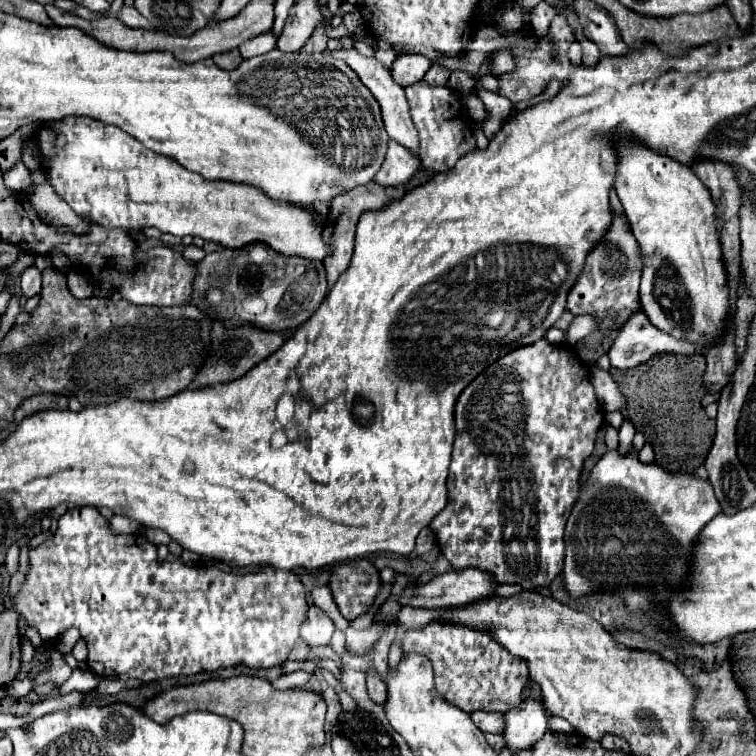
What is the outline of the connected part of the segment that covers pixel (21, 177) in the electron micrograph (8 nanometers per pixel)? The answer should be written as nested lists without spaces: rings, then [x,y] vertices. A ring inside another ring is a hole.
[[[17,161],[9,171],[5,171],[5,185],[17,193],[29,193],[33,189],[31,171],[23,165],[23,161]]]

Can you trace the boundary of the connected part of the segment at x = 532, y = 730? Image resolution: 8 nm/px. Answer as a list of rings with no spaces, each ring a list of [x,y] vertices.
[[[525,699],[519,707],[505,713],[505,749],[511,755],[531,749],[547,731],[547,717],[541,701]]]

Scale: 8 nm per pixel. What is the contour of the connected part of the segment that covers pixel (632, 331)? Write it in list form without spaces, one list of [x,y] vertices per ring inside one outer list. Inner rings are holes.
[[[643,310],[633,314],[623,329],[620,331],[617,339],[613,341],[613,345],[608,351],[611,365],[617,369],[629,369],[629,367],[637,367],[639,363],[645,363],[649,357],[653,357],[655,353],[679,353],[679,355],[693,355],[697,351],[701,351],[703,347],[699,343],[691,343],[687,339],[675,339],[673,335],[657,329],[653,323],[649,323],[647,315]]]

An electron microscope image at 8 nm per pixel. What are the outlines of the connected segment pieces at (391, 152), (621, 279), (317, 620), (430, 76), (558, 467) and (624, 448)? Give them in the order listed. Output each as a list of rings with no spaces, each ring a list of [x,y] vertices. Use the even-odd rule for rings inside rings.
[[[389,141],[389,149],[385,155],[385,163],[375,175],[375,183],[387,187],[387,185],[403,185],[409,181],[409,177],[417,171],[419,159],[417,155],[399,145],[397,141]]]
[[[613,213],[611,231],[607,231],[603,243],[595,247],[587,257],[585,273],[577,279],[575,287],[571,289],[571,295],[567,299],[567,307],[575,315],[593,313],[599,319],[603,319],[603,329],[611,327],[623,327],[623,323],[629,319],[633,311],[639,309],[639,277],[641,277],[641,253],[635,237],[631,235],[629,227],[623,223],[623,219]],[[611,319],[617,319],[617,323],[611,323]]]
[[[311,605],[309,607],[309,619],[303,625],[303,639],[309,647],[319,647],[319,645],[329,645],[329,639],[335,631],[333,621],[327,617],[325,611],[321,611],[319,607]]]
[[[431,67],[429,71],[427,71],[427,75],[423,77],[423,81],[425,83],[429,83],[429,85],[445,85],[447,83],[447,79],[449,79],[449,69],[443,69],[443,67]]]
[[[539,339],[533,345],[519,347],[493,365],[489,365],[477,379],[473,379],[463,395],[459,397],[459,407],[455,407],[455,425],[457,425],[457,435],[455,435],[455,445],[453,445],[453,459],[451,459],[451,469],[449,469],[449,479],[447,479],[447,489],[449,489],[449,501],[447,507],[431,521],[431,529],[437,535],[437,543],[441,547],[441,553],[449,559],[449,563],[455,569],[463,567],[479,567],[483,571],[495,573],[495,579],[499,583],[519,583],[525,589],[533,587],[545,587],[553,581],[555,575],[563,569],[563,555],[565,555],[565,545],[563,545],[563,531],[565,531],[565,521],[571,513],[571,507],[577,499],[579,491],[579,473],[583,467],[583,461],[593,453],[595,437],[599,431],[599,425],[603,421],[603,409],[595,397],[593,385],[589,381],[589,367],[585,367],[583,361],[577,359],[575,349],[571,345],[555,345],[549,343],[547,339]]]
[[[625,419],[623,425],[621,425],[621,429],[619,429],[619,449],[621,449],[621,453],[629,451],[633,435],[635,435],[635,425],[629,419]]]

